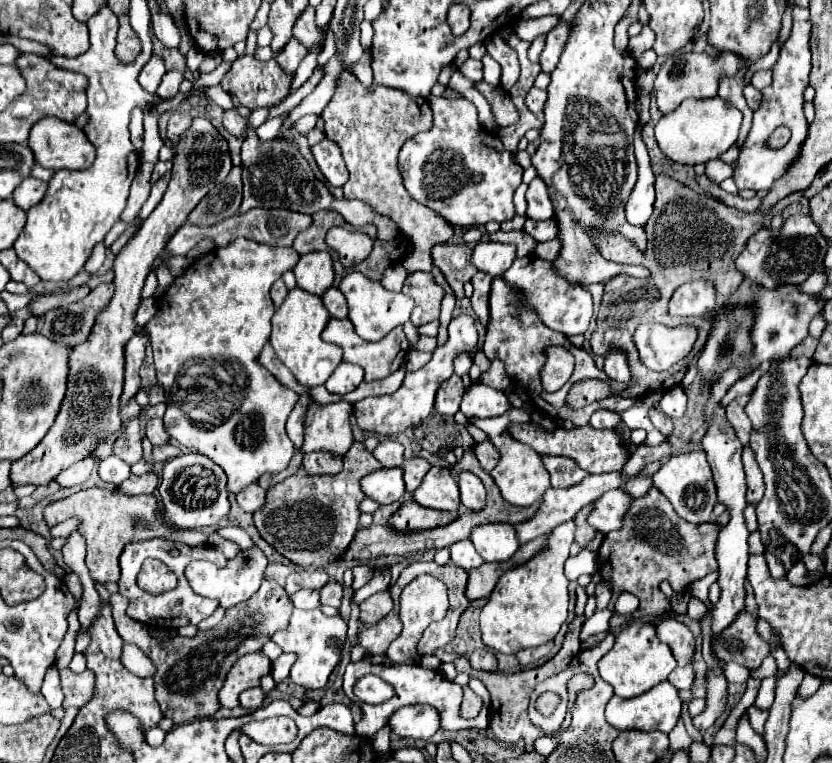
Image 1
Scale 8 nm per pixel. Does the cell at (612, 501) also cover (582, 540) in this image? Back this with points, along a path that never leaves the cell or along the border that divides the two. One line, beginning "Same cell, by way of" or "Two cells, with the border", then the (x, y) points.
Two cells, with the border (591, 504), (591, 511), (588, 515), (587, 522), (589, 522), (589, 524), (592, 527), (595, 527), (597, 532)

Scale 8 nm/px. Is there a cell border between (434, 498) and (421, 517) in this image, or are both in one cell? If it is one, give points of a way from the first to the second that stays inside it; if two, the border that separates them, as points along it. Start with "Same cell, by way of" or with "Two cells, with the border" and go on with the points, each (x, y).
Two cells, with the border (412, 500), (422, 505), (422, 507), (427, 507), (431, 510), (454, 512), (461, 509)

